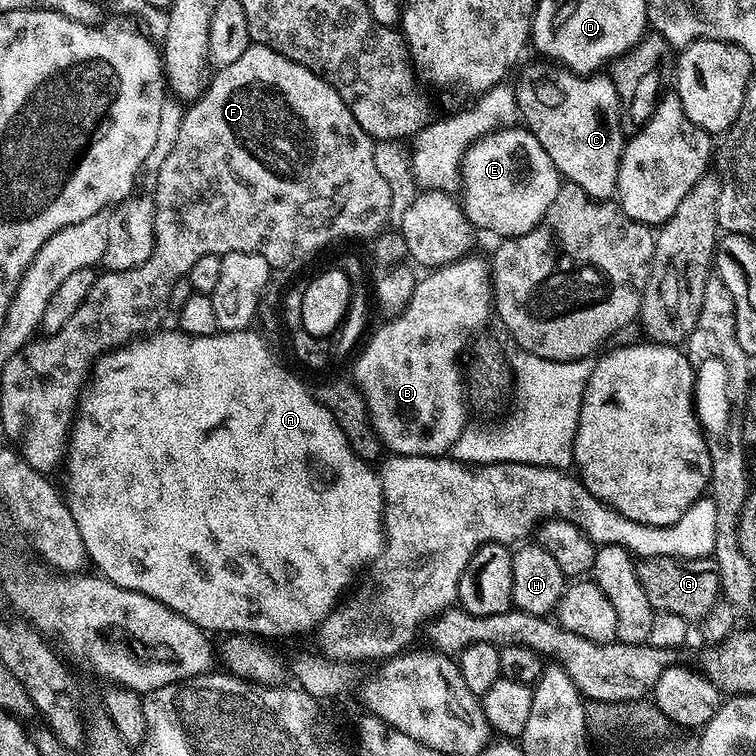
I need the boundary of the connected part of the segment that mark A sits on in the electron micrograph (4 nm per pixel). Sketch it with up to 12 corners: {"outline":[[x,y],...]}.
{"outline":[[256,330],[97,359],[62,492],[209,634],[320,627],[377,469]]}

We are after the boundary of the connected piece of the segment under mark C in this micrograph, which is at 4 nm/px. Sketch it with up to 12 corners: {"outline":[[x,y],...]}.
{"outline":[[552,62],[514,84],[565,181],[615,197],[626,131],[611,75]]}

